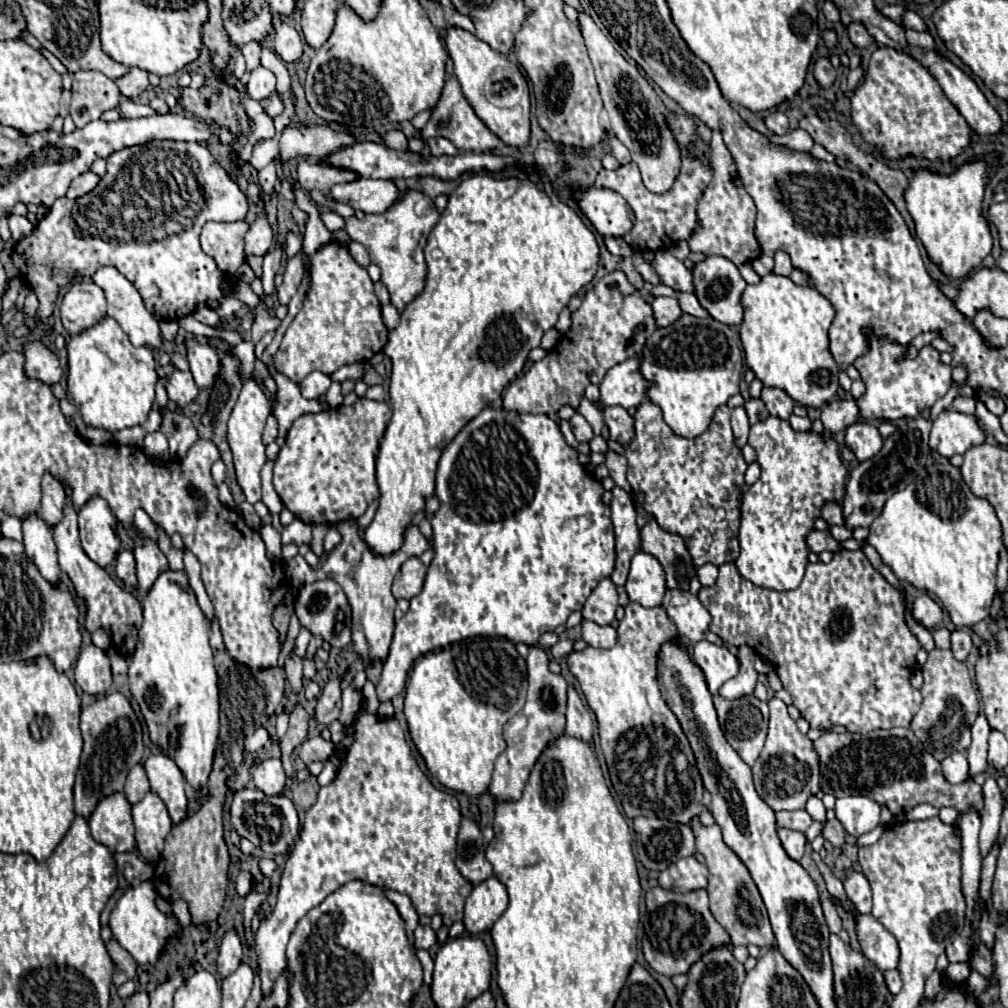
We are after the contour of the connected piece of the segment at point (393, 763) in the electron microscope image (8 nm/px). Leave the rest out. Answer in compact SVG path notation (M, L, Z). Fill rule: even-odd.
M365 698L361 702L361 708L363 712L355 720L353 742L343 754L335 780L329 786L323 786L319 790L317 802L307 810L299 842L295 850L291 852L291 856L287 858L283 876L279 882L277 904L273 912L267 918L263 918L257 928L255 952L257 952L257 966L259 966L263 996L271 994L273 982L287 968L285 946L299 918L303 918L311 908L321 904L331 892L335 892L345 882L361 880L361 882L385 886L401 894L407 894L417 914L425 914L425 916L441 914L443 926L447 928L453 922L463 918L465 900L473 890L473 886L459 874L455 866L457 832L461 824L457 798L445 790L437 790L427 780L427 776L419 770L405 742L405 734L397 718L381 720L377 714L367 712Z

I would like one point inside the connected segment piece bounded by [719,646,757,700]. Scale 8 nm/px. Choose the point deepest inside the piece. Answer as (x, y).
(742, 685)

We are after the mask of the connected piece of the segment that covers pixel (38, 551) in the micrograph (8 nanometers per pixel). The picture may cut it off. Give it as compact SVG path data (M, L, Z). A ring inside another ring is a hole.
M37 514L23 520L23 544L25 554L39 568L41 576L51 586L59 586L63 582L63 572L57 564L57 548L53 532Z

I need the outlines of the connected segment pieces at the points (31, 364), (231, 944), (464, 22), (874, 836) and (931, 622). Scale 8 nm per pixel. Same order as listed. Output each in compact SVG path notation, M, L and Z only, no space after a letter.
M29 342L23 346L25 352L25 372L31 378L39 378L45 384L55 384L61 380L61 366L57 356L41 342Z
M229 930L223 942L219 944L217 972L221 974L221 978L227 978L229 974L233 974L233 970L237 970L237 966L241 964L241 954L243 954L243 942L235 930Z
M453 12L453 16L447 20L447 26L449 28L461 28L461 30L467 30L467 32L473 32L475 30L473 22L467 16L459 14L459 12Z
M879 825L876 828L874 828L871 832L859 836L857 838L858 847L870 845L877 842L877 840L879 840L879 838L883 834L884 830L885 829L881 825Z
M927 594L915 598L915 602L913 602L913 618L915 618L921 626L933 630L933 628L939 626L941 616L943 616L941 608L939 608L937 602L933 602Z

